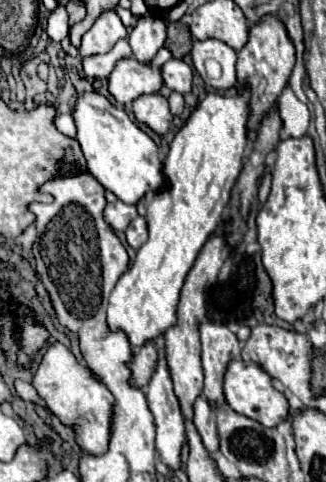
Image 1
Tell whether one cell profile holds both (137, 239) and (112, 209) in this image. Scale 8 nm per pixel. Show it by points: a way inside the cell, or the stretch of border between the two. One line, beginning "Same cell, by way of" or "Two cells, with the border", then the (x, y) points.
Two cells, with the border (124, 231), (129, 227), (129, 224), (135, 218), (137, 218), (138, 215)

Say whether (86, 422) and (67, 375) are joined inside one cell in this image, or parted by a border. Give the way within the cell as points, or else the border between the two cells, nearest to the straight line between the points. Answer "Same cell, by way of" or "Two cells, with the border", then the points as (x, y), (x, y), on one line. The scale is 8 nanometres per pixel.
Same cell, by way of (84, 408)

